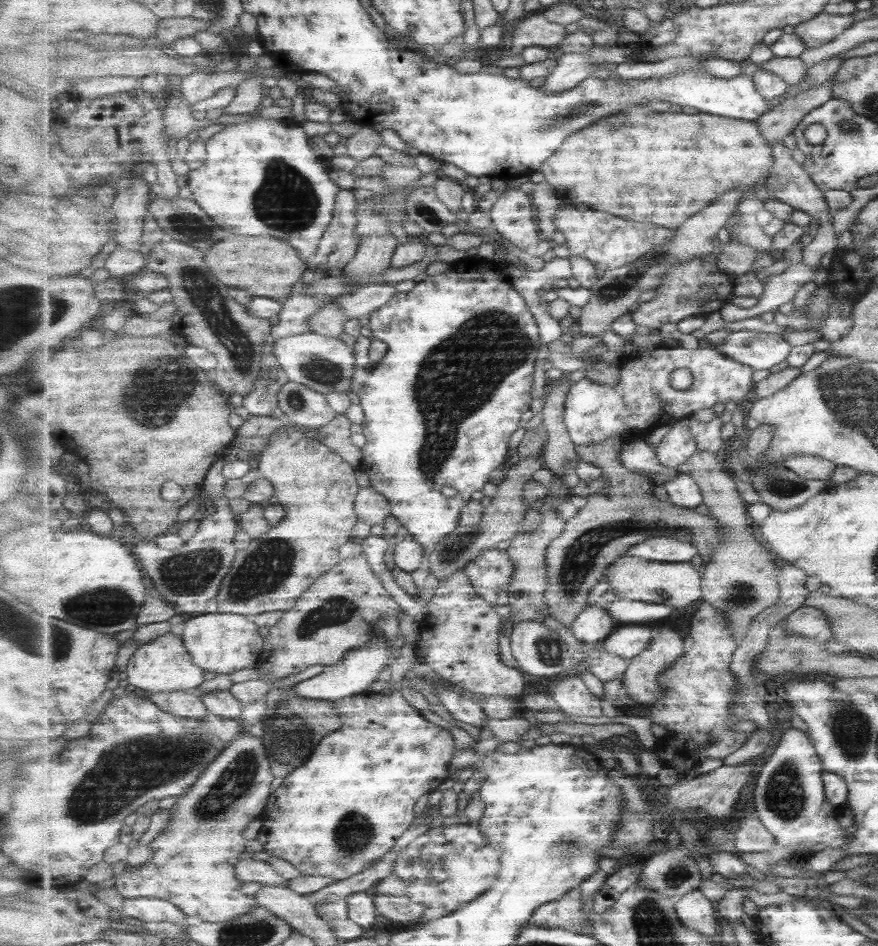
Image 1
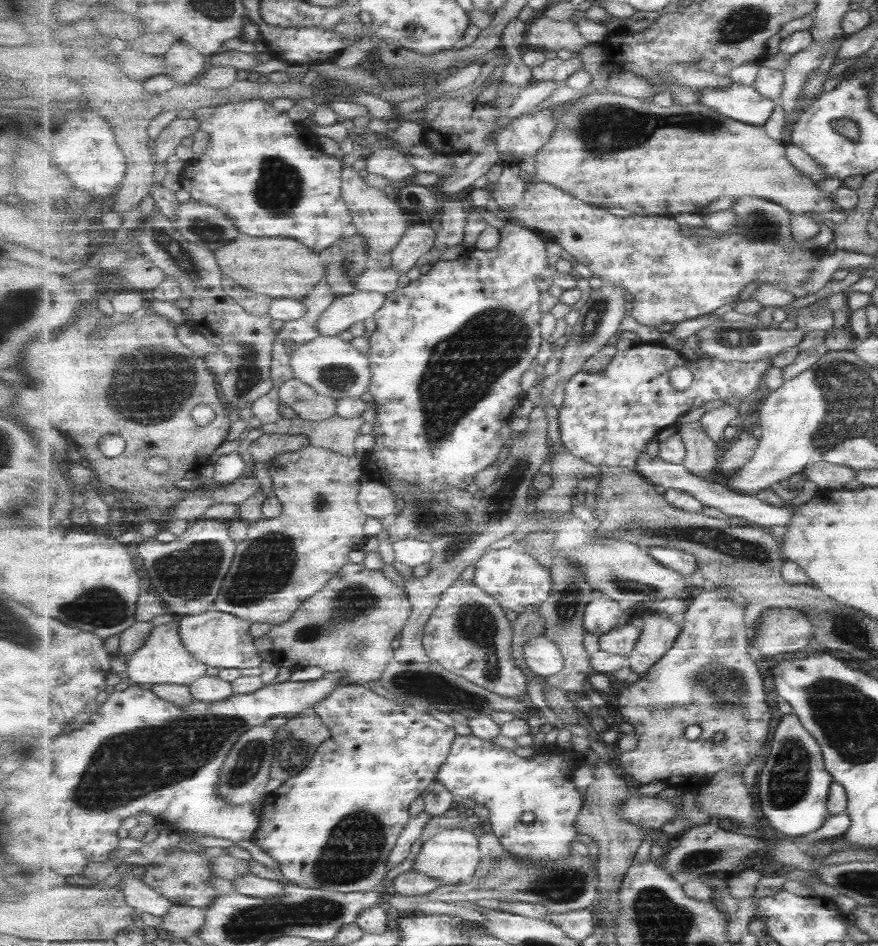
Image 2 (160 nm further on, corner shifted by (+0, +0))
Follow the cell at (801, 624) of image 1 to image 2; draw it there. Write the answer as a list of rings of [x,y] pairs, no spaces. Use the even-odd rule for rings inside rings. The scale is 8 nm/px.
[[[764,609],[752,646],[765,658],[806,650],[814,637],[814,623],[795,609]]]

